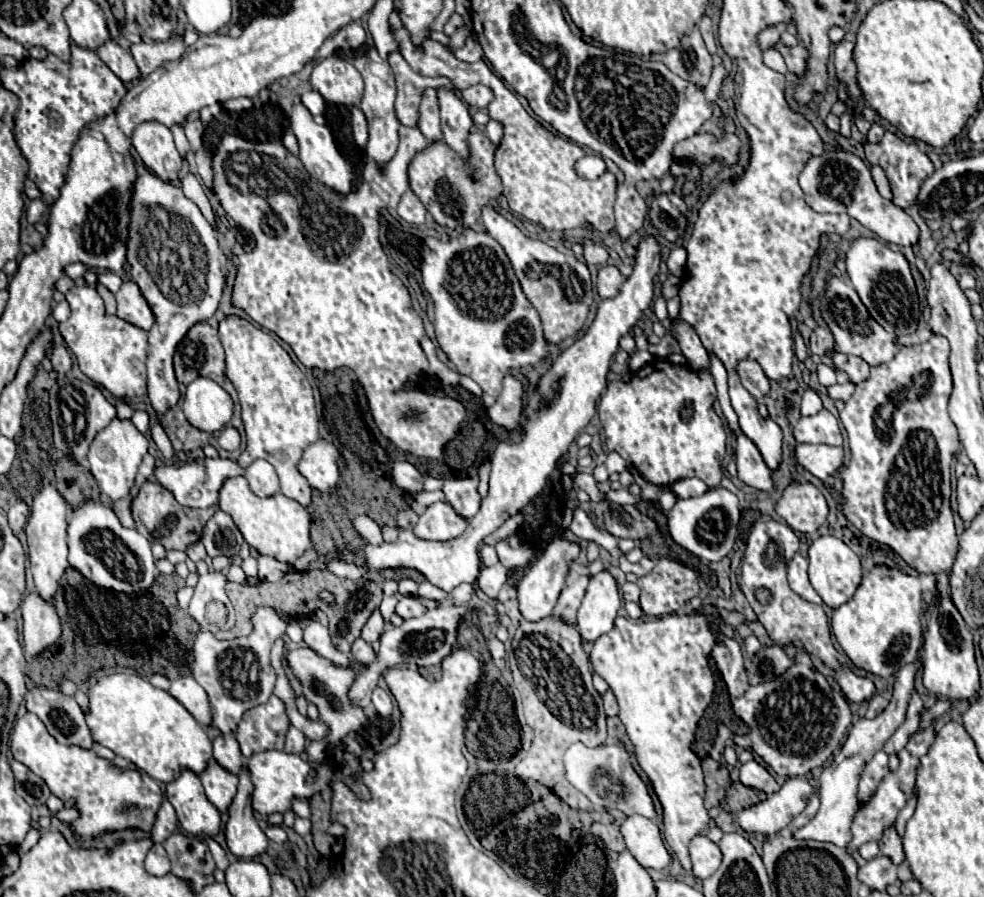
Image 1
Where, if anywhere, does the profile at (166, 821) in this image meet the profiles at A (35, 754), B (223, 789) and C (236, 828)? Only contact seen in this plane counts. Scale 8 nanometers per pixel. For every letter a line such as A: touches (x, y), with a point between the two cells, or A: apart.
A: touches (155, 816)
B: apart
C: apart

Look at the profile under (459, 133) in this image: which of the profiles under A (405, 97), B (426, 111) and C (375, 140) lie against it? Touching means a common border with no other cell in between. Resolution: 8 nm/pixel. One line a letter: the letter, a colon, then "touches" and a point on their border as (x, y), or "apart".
A: touches (445, 86)
B: touches (439, 113)
C: apart

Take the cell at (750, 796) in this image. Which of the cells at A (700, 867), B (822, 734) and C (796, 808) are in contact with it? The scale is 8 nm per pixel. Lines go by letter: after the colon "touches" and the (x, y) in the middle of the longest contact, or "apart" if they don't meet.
A: apart
B: apart
C: touches (750, 806)

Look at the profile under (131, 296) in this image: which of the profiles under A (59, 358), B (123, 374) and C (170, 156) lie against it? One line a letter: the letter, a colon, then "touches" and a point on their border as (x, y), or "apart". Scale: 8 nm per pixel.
A: apart
B: touches (131, 323)
C: apart

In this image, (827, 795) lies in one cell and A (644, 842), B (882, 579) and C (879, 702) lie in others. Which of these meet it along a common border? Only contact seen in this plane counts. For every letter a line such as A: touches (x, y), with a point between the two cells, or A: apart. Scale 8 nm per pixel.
A: apart
B: touches (902, 668)
C: touches (878, 714)

